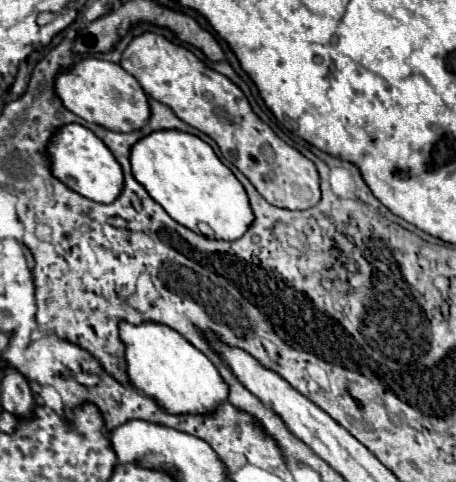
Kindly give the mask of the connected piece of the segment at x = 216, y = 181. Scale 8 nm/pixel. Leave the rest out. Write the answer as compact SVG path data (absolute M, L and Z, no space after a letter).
M156 131L142 141L138 141L132 147L130 153L130 163L132 163L132 175L136 177L138 183L144 185L148 195L164 207L164 211L178 221L180 225L200 233L200 223L206 223L214 229L214 239L224 239L224 241L234 241L242 237L250 223L254 221L254 213L248 203L248 195L242 187L242 183L236 179L236 175L218 159L214 149L204 143L200 137L182 133L182 131Z

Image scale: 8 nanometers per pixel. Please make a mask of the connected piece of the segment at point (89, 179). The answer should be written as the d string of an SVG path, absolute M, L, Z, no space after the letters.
M64 125L48 145L50 165L54 177L66 183L76 193L96 201L96 203L112 203L124 189L124 173L122 165L116 161L112 151L98 139L90 129L82 125Z

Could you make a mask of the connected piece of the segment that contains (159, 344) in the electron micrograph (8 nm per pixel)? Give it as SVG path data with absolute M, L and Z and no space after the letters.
M120 321L120 341L126 349L126 373L132 387L154 399L166 413L210 415L228 399L230 389L216 365L168 325L156 321L132 325L128 321Z

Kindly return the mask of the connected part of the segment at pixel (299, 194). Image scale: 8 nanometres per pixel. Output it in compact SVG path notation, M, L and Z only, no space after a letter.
M144 33L142 37L132 39L122 53L120 65L138 79L142 89L154 101L168 105L184 123L212 137L222 155L250 179L268 203L290 211L302 211L320 201L320 177L316 165L264 125L252 113L244 93L228 77L208 69L192 51L170 43L162 35Z

